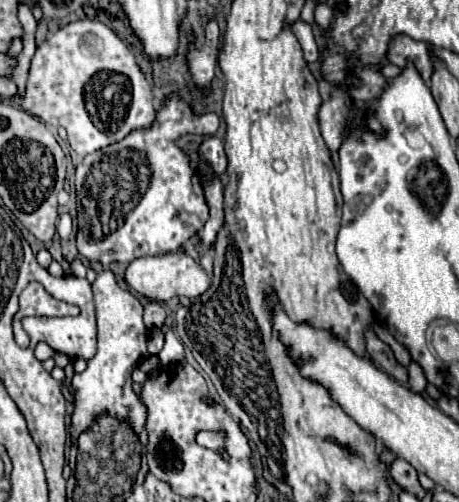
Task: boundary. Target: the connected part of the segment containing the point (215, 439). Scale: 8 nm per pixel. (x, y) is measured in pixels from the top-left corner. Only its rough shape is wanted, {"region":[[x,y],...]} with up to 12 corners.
{"region":[[221,431],[197,433],[197,443],[217,451],[225,461],[225,433]]}

